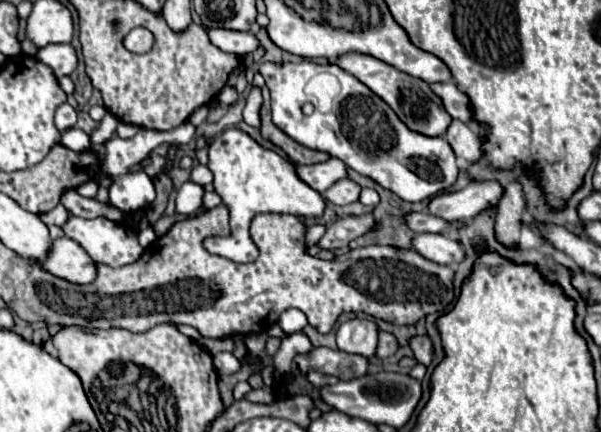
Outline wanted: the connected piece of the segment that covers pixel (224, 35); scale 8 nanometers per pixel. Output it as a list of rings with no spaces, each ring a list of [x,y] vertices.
[[[206,29],[210,43],[214,43],[218,49],[234,55],[246,55],[258,47],[258,39],[252,33],[244,31],[226,31],[226,29]]]

